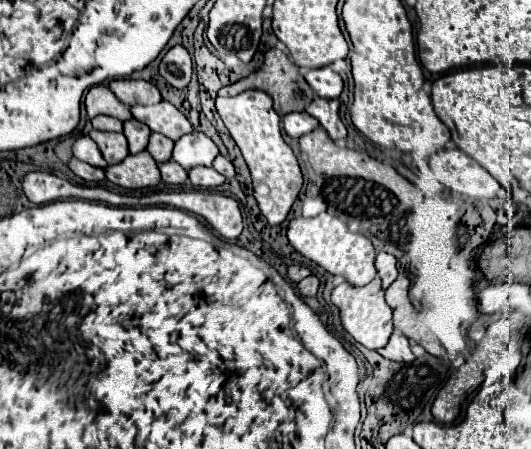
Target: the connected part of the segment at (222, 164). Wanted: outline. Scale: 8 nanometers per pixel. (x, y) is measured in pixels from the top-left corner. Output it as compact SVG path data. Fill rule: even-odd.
M221 154L215 158L213 168L215 168L219 174L223 174L225 178L235 178L235 168L233 168L233 164L231 164L225 156L221 156Z

